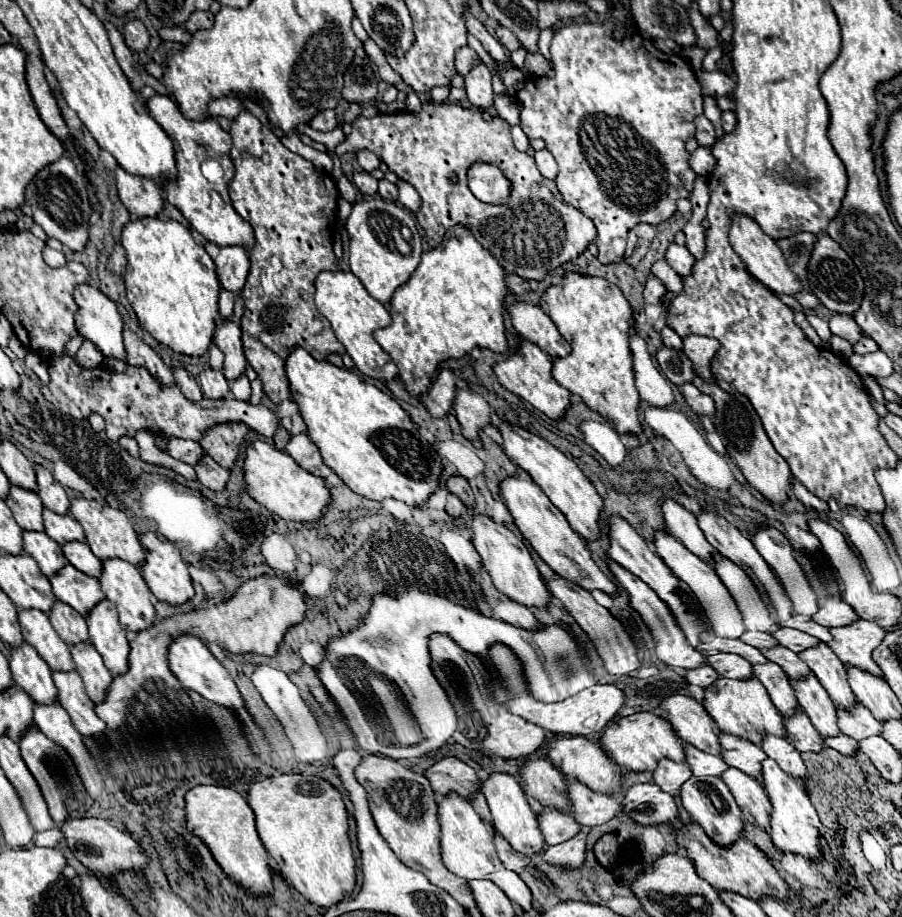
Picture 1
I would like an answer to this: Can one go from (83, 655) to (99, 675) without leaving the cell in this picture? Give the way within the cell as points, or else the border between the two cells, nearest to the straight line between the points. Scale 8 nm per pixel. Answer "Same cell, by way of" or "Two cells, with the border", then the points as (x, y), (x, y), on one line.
Same cell, by way of (101, 670)

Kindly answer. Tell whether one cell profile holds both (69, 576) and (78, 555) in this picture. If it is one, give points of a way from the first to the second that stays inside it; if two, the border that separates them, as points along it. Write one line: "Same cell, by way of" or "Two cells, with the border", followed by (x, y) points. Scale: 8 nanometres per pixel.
Two cells, with the border (69, 564), (76, 567), (78, 571), (82, 571), (82, 573), (85, 573), (90, 577), (95, 577), (96, 579), (99, 579)

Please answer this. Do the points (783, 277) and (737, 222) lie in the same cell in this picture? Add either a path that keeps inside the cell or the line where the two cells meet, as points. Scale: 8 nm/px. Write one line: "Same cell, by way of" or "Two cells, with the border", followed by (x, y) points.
Same cell, by way of (766, 258), (746, 245), (735, 227)

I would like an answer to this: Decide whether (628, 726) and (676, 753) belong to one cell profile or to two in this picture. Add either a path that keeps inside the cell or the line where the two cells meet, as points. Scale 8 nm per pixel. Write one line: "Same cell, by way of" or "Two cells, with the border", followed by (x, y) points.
Same cell, by way of (647, 731)

